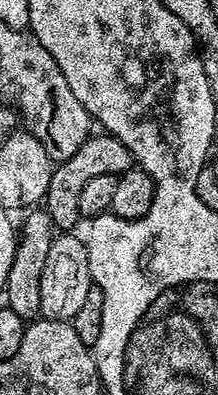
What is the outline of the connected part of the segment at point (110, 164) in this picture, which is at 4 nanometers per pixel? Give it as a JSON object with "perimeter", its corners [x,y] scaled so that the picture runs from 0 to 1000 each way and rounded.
{"perimeter":[[[427,337],[404,347],[376,365],[376,375],[358,375],[358,385],[339,385],[339,395],[321,395],[321,405],[271,413],[239,433],[229,466],[211,476],[193,522],[197,529],[216,532],[243,575],[261,585],[330,587],[353,580],[349,570],[372,570],[376,554],[358,527],[358,506],[376,499],[381,471],[427,446],[486,446],[491,441],[546,446],[583,430],[610,428],[615,403],[606,387],[578,375],[578,365],[560,365],[560,354],[541,354],[514,339],[454,337]]]}

